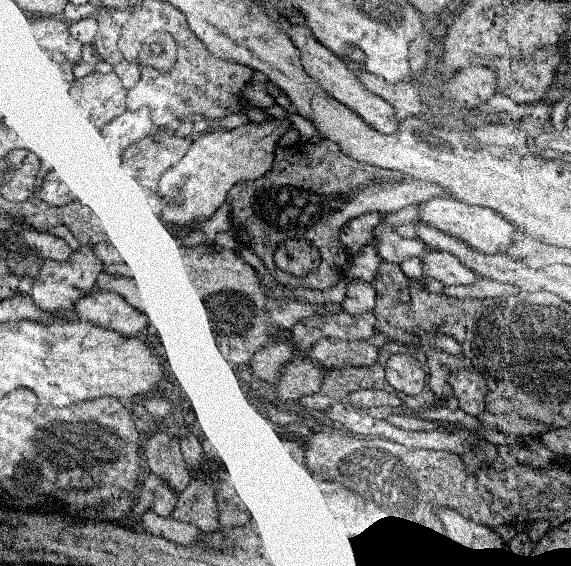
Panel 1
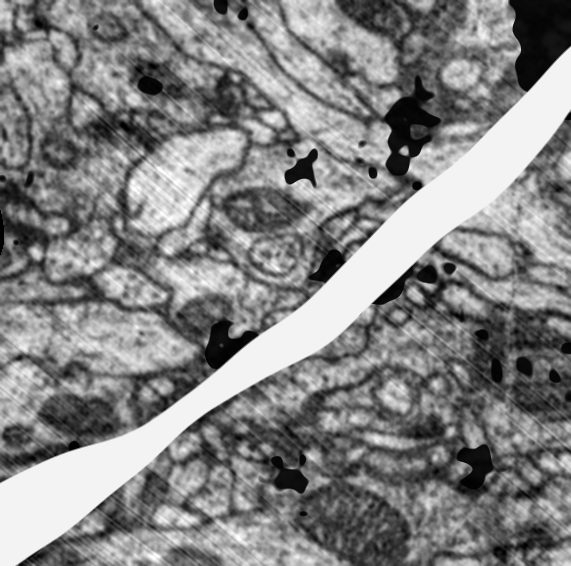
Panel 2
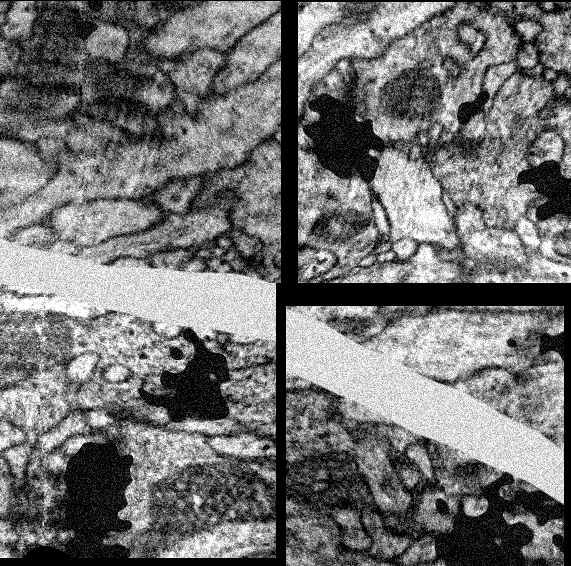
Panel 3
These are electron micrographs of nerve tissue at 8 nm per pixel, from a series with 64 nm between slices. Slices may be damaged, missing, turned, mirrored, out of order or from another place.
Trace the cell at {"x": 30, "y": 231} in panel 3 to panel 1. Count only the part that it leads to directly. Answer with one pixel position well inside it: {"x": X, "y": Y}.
{"x": 536, "y": 253}

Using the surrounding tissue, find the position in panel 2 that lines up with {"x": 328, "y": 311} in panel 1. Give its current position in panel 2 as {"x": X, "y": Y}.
{"x": 294, "y": 296}

